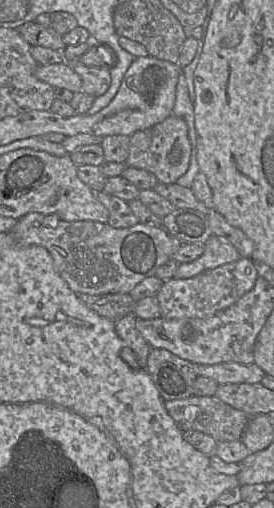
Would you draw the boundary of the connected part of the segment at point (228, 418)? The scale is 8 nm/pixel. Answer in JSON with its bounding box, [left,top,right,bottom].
[164,396,251,442]

